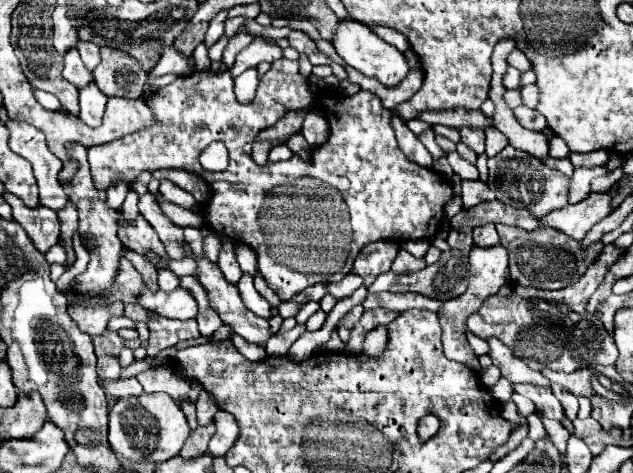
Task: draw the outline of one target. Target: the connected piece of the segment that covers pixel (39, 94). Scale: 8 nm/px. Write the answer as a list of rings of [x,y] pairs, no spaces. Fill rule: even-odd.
[[[35,91],[35,99],[45,107],[45,109],[49,109],[49,111],[59,111],[61,109],[61,103],[59,103],[59,99],[55,97],[55,95],[51,95],[51,93],[43,93],[43,91]]]

